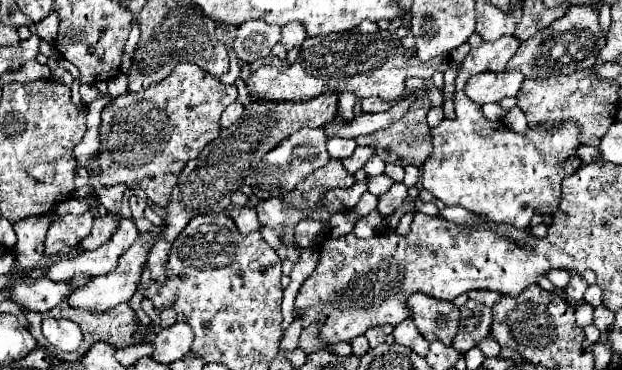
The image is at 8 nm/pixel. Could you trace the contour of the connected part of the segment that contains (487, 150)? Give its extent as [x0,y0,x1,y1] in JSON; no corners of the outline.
[423,36,581,228]

